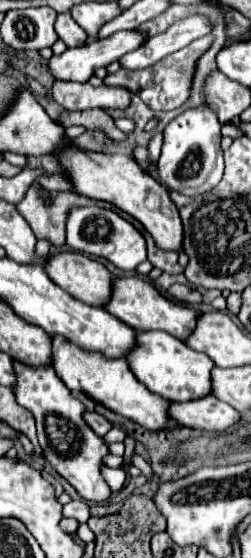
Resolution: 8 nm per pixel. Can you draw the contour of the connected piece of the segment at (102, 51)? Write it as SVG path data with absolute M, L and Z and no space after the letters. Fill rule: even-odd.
M120 30L104 40L90 40L86 46L68 48L60 56L50 58L50 70L56 80L88 82L94 70L104 68L122 54L138 50L148 40L144 30Z

